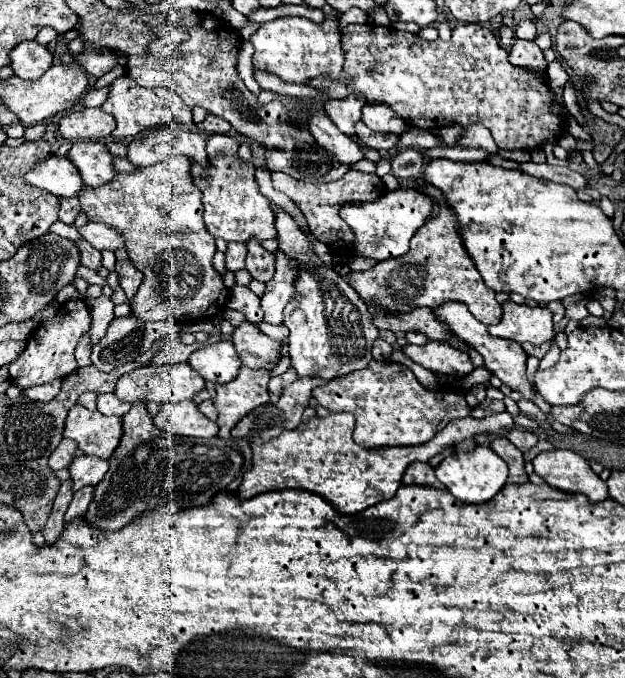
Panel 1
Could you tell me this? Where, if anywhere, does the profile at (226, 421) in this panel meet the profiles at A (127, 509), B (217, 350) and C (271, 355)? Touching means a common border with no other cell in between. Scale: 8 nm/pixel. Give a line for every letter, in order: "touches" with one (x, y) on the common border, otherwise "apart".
A: touches (223, 438)
B: touches (231, 380)
C: touches (255, 368)

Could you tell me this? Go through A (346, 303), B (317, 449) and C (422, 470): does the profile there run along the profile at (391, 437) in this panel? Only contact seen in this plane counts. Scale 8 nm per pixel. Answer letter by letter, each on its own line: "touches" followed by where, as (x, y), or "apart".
A: touches (351, 372)
B: touches (391, 446)
C: apart

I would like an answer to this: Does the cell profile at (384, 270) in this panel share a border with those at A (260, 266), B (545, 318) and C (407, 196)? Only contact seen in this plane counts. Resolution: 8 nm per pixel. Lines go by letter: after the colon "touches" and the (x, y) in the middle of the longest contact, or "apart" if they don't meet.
A: apart
B: touches (500, 317)
C: touches (409, 247)

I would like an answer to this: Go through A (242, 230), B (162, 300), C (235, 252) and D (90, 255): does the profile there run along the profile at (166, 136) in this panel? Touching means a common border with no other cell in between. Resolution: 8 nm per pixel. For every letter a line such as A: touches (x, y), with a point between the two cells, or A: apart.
A: touches (200, 164)
B: touches (167, 159)
C: apart
D: apart

